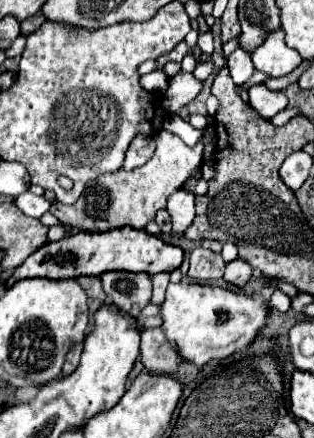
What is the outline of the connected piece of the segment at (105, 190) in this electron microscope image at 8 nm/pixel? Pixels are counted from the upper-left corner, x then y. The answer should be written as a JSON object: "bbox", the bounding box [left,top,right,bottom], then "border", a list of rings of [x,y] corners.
{"bbox":[45,131,203,231],"border":[[[169,131],[157,133],[157,151],[155,155],[143,165],[133,171],[119,169],[115,173],[105,173],[93,179],[93,187],[83,191],[83,195],[73,205],[63,205],[55,199],[53,191],[45,191],[45,199],[51,203],[51,213],[65,225],[71,225],[75,231],[107,231],[113,227],[135,227],[143,229],[155,213],[165,207],[167,197],[181,189],[183,183],[191,177],[191,173],[201,165],[203,141],[195,147],[187,147],[177,135]]]}

